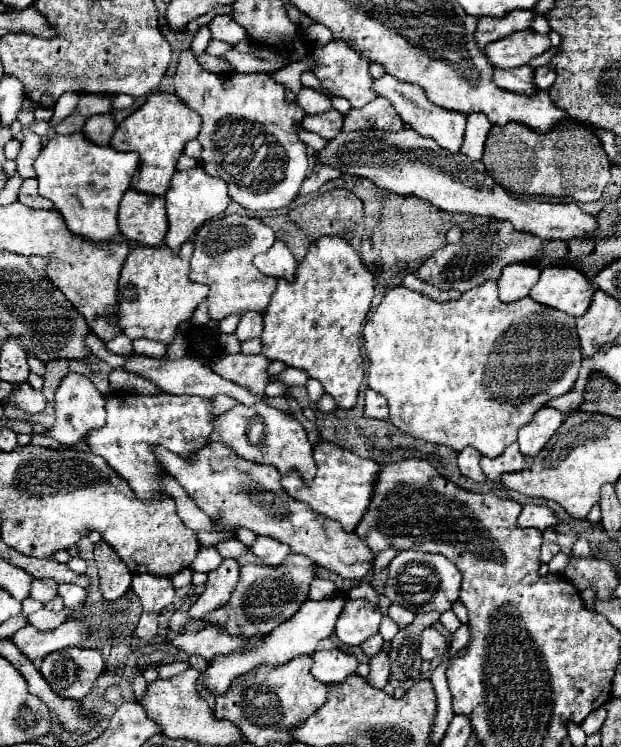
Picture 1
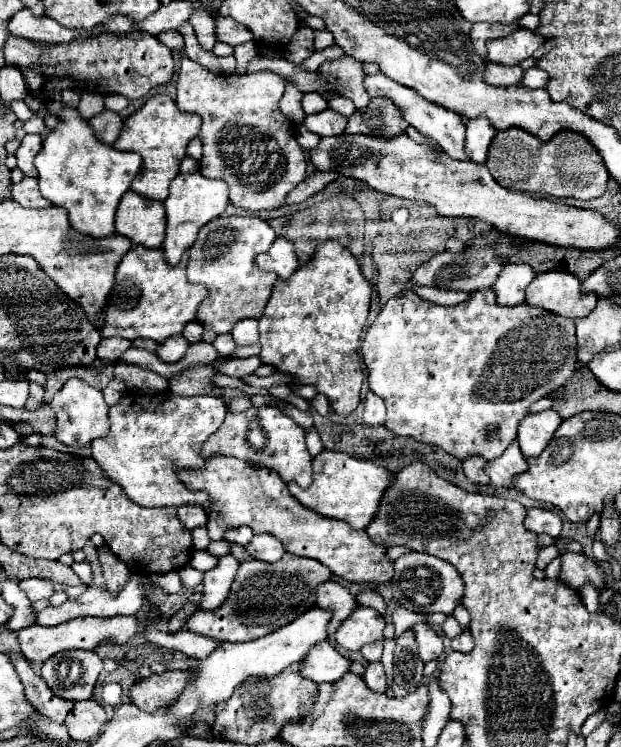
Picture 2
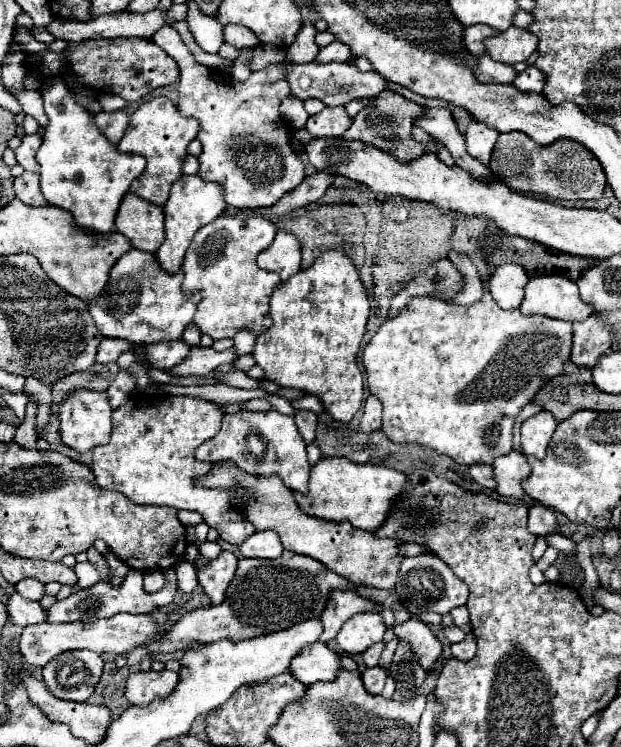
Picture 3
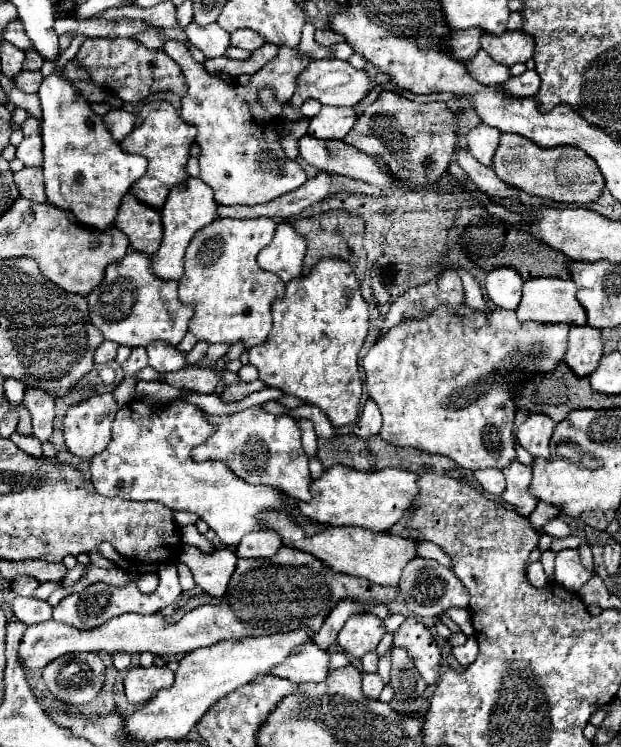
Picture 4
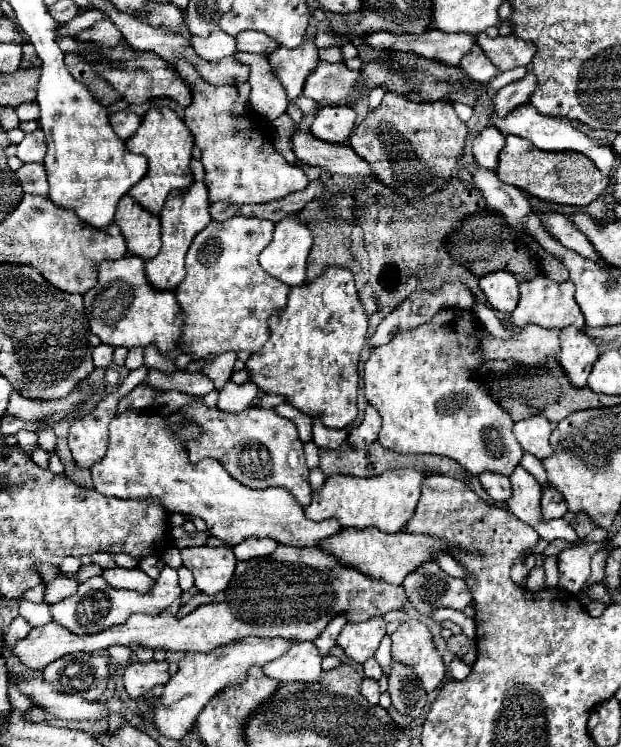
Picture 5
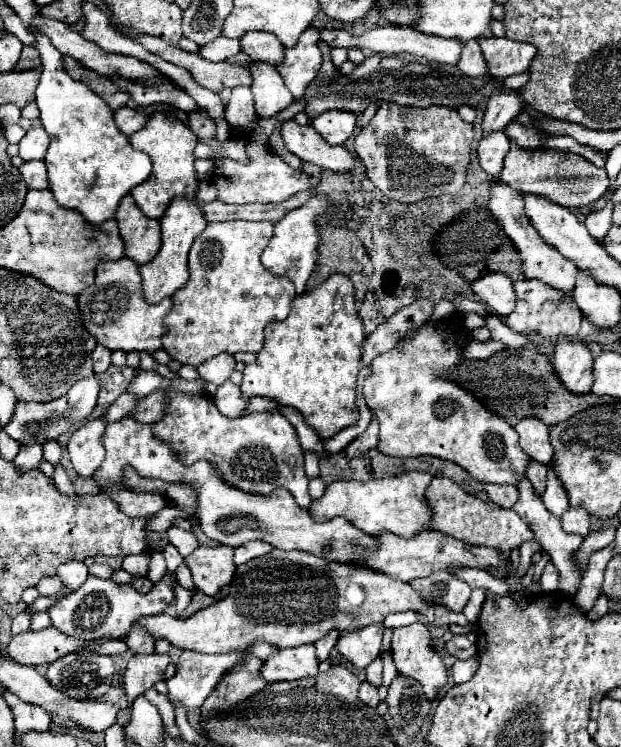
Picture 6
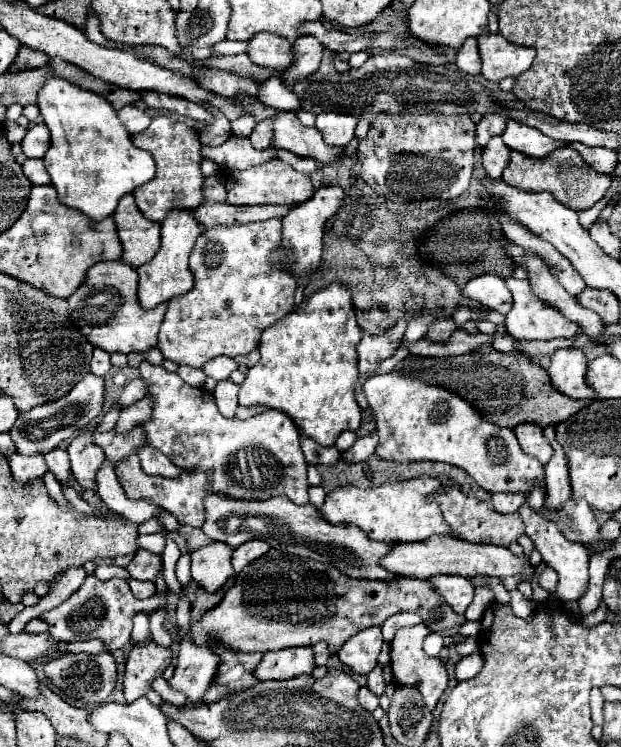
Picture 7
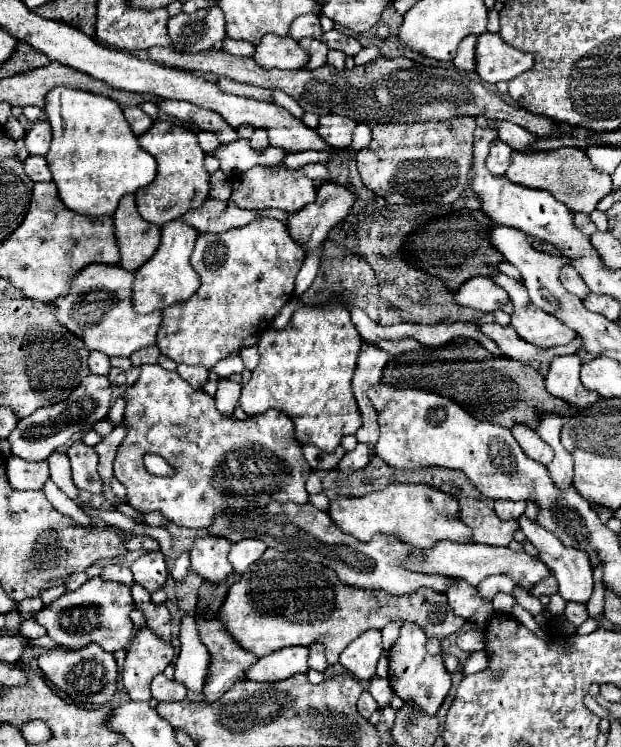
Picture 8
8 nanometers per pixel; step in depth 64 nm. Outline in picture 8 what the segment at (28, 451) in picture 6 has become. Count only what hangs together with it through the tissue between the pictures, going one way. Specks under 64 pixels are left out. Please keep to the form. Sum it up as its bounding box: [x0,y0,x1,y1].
[6,456,48,490]

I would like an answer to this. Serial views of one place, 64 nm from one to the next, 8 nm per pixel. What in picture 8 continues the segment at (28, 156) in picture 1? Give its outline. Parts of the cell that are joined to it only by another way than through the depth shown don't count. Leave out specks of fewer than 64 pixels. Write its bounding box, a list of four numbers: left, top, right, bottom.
[24,120,52,156]

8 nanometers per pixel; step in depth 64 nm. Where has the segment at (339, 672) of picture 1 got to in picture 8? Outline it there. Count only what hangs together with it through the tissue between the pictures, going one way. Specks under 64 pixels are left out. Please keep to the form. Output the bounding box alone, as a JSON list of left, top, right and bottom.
[246,646,308,682]

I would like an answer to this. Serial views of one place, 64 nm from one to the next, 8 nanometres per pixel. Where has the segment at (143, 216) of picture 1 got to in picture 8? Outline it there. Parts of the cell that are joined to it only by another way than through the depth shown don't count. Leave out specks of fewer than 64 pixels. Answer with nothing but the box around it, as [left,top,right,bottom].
[114,196,160,270]

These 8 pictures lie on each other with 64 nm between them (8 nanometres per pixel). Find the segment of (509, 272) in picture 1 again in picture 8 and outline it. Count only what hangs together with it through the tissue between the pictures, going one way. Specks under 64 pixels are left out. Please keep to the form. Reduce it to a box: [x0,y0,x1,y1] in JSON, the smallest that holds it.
[454,278,508,312]

